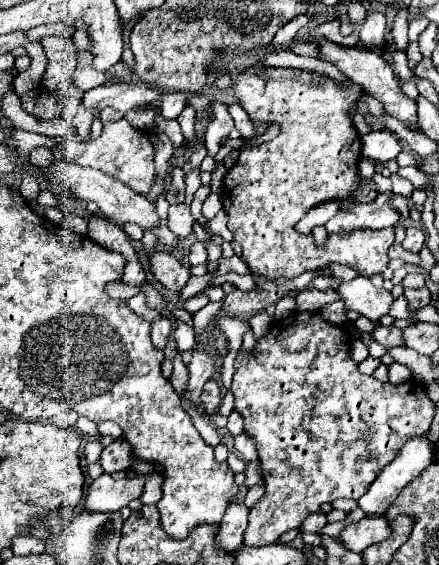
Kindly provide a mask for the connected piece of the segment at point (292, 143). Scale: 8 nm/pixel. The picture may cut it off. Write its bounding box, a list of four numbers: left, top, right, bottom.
[221,66,393,278]

